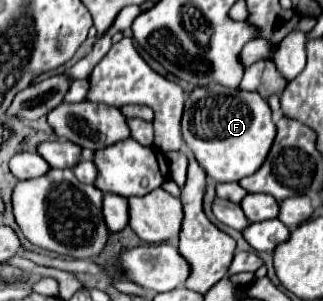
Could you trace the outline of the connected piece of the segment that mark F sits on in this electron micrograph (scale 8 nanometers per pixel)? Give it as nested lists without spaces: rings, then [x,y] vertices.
[[[201,86],[189,92],[181,132],[199,166],[215,182],[239,182],[257,172],[275,140],[275,124],[267,100],[255,92],[227,86]]]

